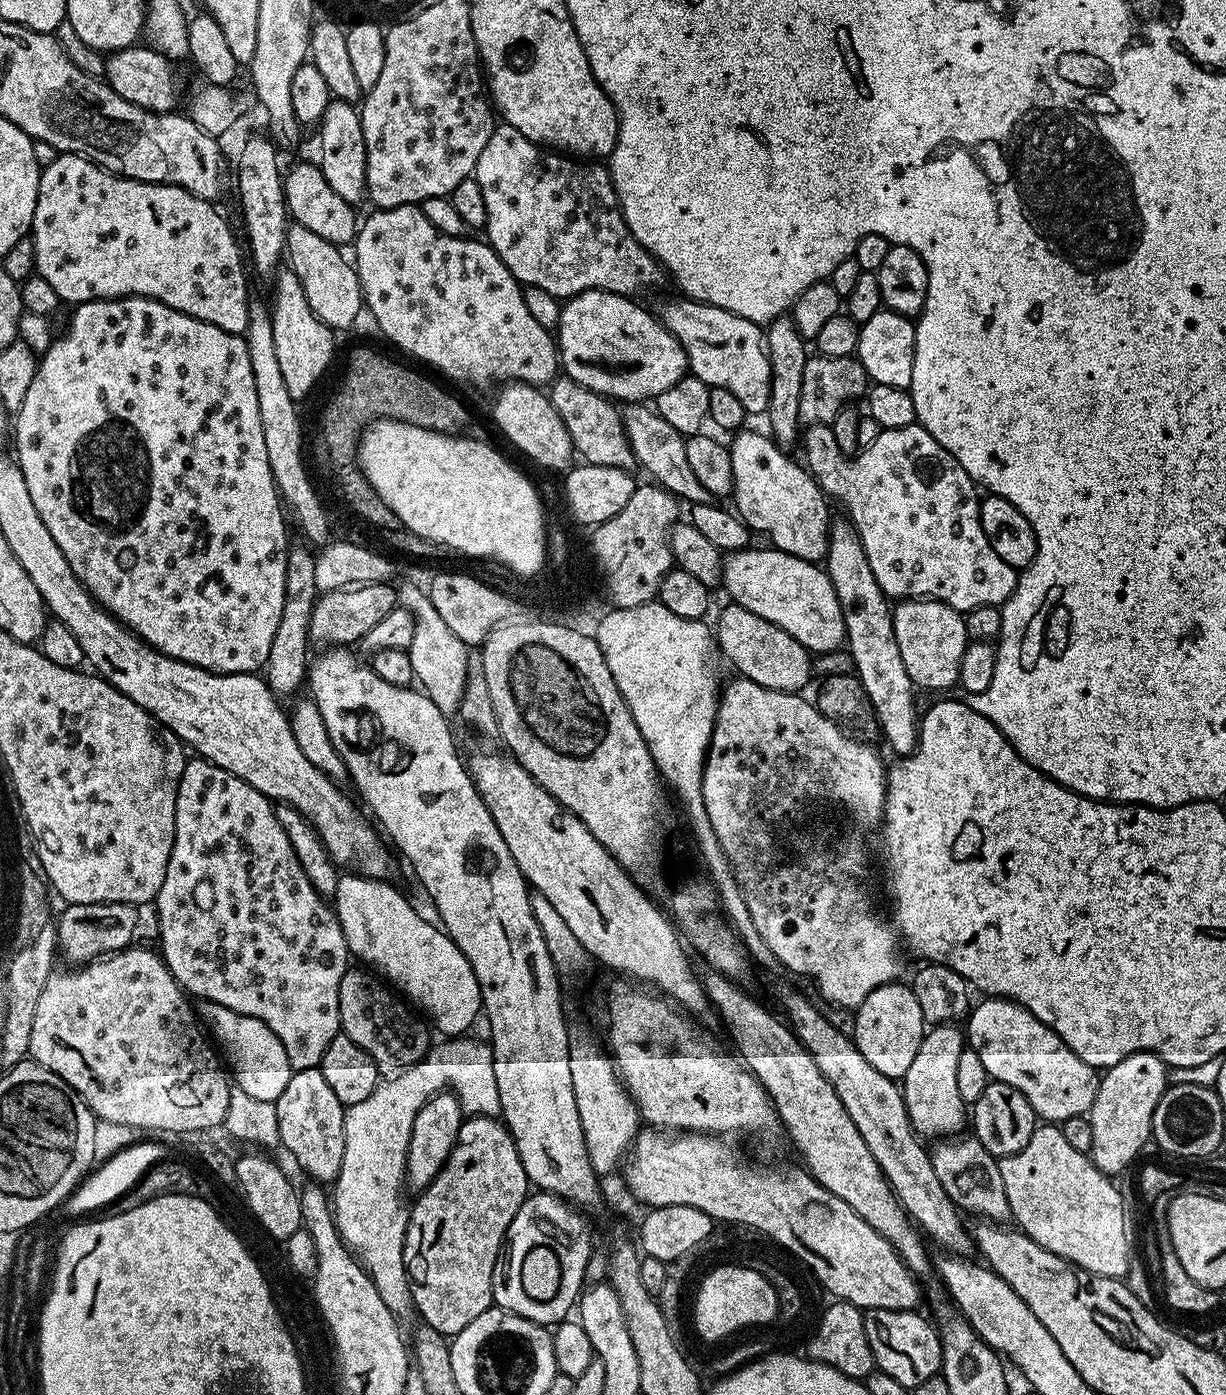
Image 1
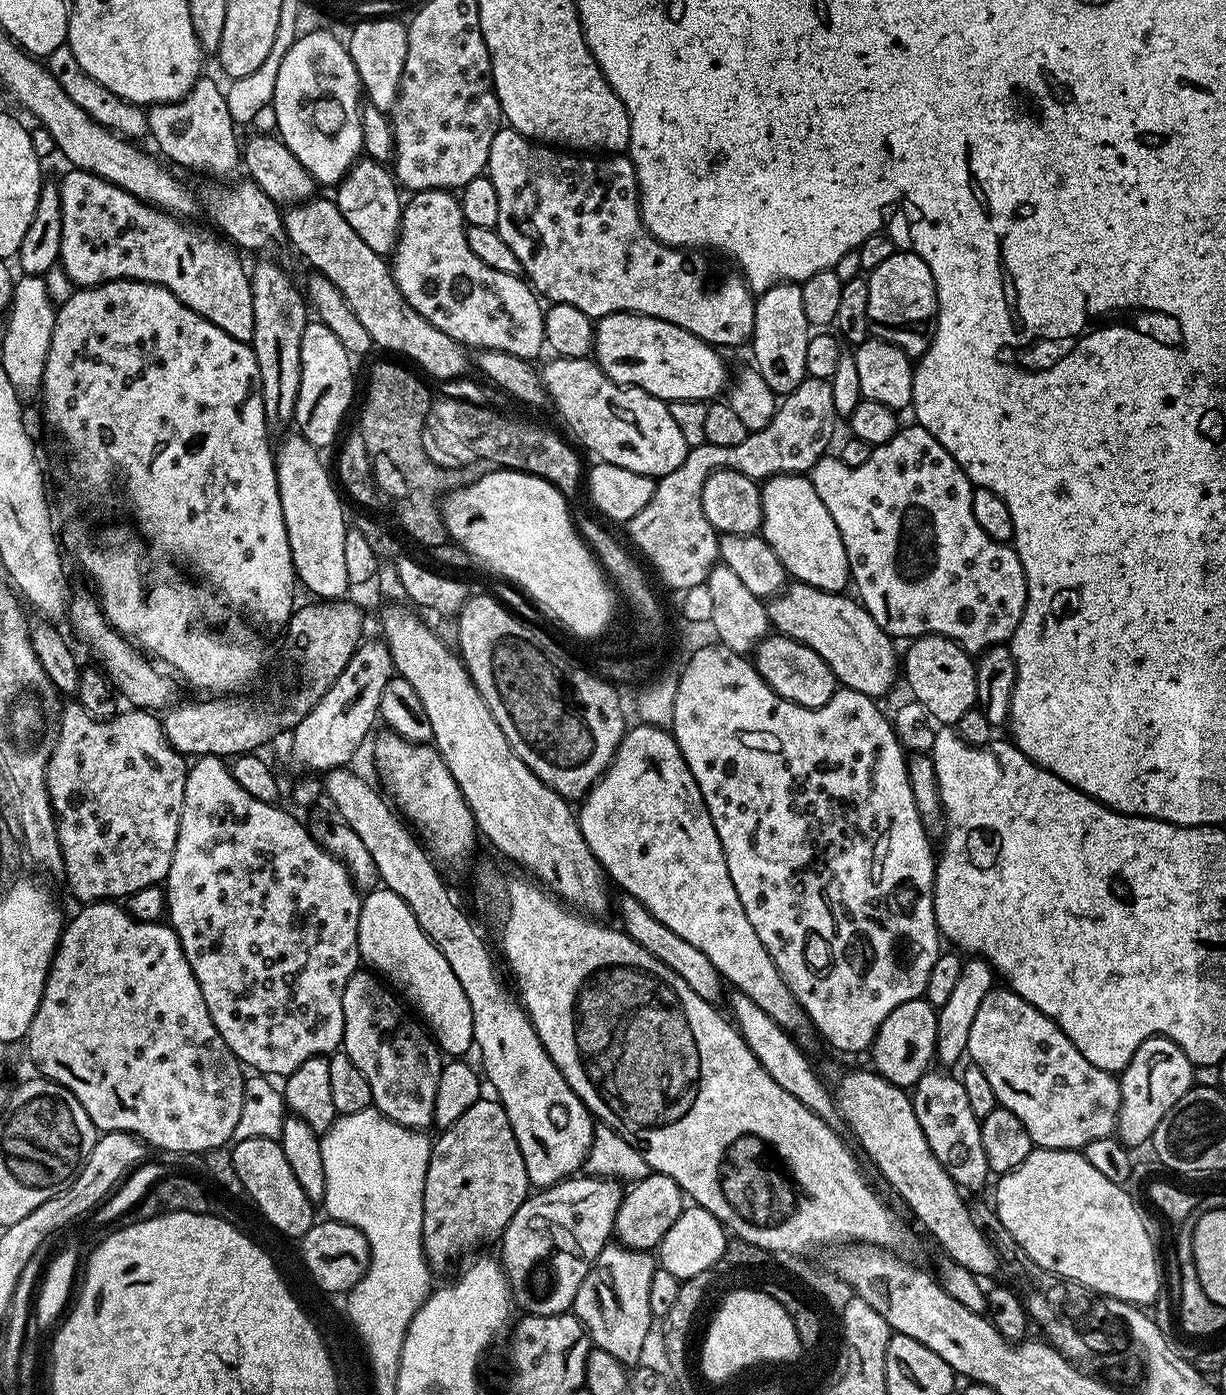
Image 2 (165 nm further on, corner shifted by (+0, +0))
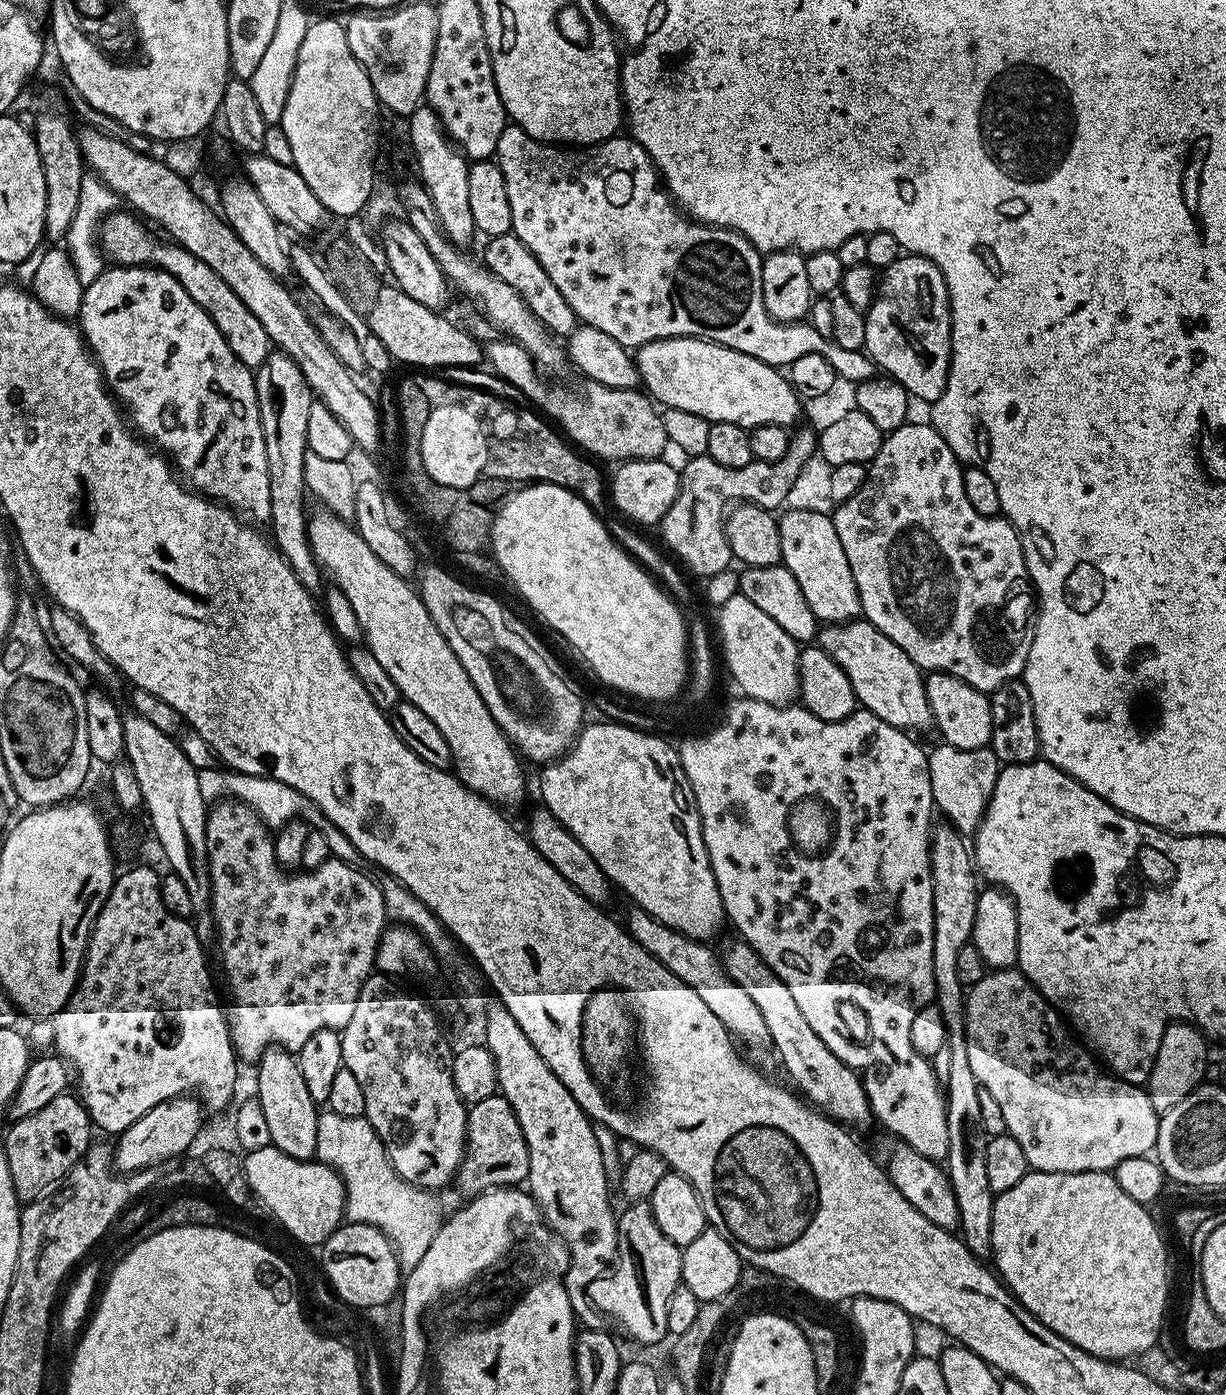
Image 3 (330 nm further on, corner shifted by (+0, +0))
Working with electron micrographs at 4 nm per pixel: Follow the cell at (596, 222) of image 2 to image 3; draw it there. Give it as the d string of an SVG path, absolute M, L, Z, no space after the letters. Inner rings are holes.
M509 123L502 130L502 138L498 138L494 160L502 170L502 178L506 178L506 198L510 198L512 235L524 243L526 250L530 250L530 254L534 254L538 262L542 262L542 270L550 274L550 282L554 282L554 286L558 286L558 291L562 293L562 298L570 302L570 310L574 310L580 324L589 324L598 330L603 330L605 334L610 334L610 338L614 338L614 342L618 342L629 350L638 349L646 342L654 342L662 338L696 336L699 340L709 340L726 346L730 350L750 354L750 358L758 358L758 362L766 362L772 368L783 369L806 354L822 354L822 358L826 358L826 362L834 366L837 377L841 381L849 380L849 385L852 386L860 384L863 380L871 380L877 375L877 366L868 357L867 352L842 350L842 346L838 346L834 339L818 334L818 330L814 330L810 322L778 323L766 310L766 302L762 298L762 266L764 265L762 254L745 236L733 228L716 228L712 224L702 224L681 210L676 201L672 199L671 192L662 183L662 177L656 171L656 164L650 158L650 154L646 154L646 150L638 141L627 135L617 134L602 144L557 146L530 138L526 130L522 130L514 123Z

